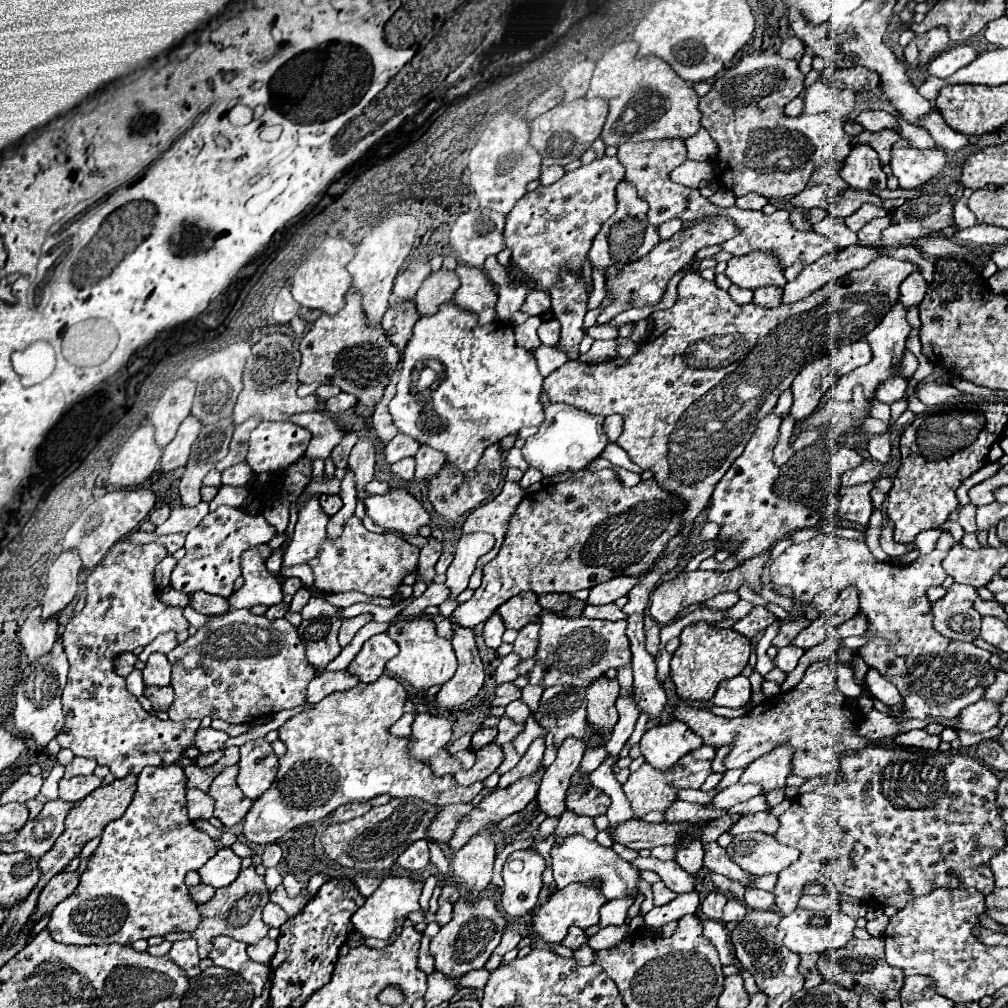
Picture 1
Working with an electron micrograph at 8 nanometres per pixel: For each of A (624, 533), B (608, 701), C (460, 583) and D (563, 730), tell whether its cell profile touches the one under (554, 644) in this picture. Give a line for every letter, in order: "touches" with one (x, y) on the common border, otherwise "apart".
A: touches (629, 642)
B: touches (595, 679)
C: apart
D: touches (566, 684)

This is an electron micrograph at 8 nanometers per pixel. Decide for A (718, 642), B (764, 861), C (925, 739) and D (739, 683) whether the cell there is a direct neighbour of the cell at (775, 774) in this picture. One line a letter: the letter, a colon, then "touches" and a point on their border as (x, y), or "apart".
A: apart
B: apart
C: apart
D: apart

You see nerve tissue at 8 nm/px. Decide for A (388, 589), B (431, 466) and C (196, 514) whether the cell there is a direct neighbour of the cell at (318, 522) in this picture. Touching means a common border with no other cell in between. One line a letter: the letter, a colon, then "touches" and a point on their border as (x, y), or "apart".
A: touches (318, 550)
B: apart
C: apart

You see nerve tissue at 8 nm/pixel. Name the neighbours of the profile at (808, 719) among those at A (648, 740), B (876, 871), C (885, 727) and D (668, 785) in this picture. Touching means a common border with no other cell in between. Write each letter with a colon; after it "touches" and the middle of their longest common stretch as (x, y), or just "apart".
A: touches (691, 729)
B: touches (849, 750)
C: touches (860, 734)
D: touches (709, 745)

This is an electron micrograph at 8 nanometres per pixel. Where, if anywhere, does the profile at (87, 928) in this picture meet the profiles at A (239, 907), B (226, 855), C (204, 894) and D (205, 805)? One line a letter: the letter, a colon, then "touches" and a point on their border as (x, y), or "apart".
A: touches (199, 921)
B: touches (207, 859)
C: touches (190, 897)
D: touches (186, 807)

